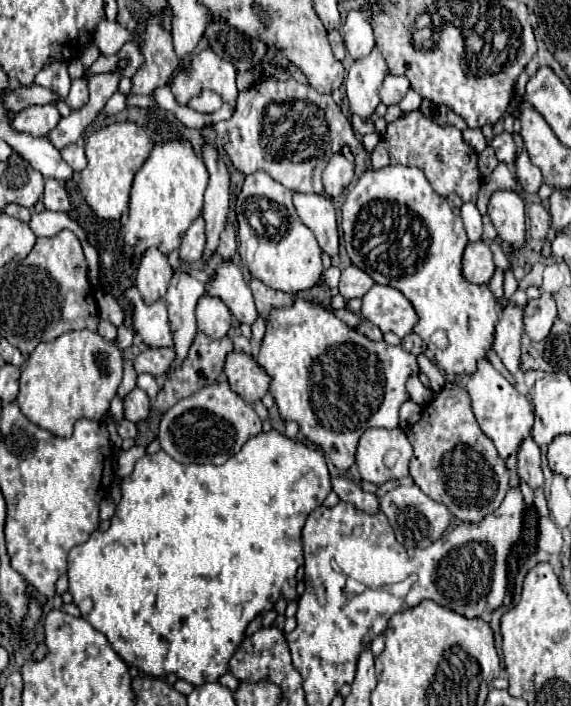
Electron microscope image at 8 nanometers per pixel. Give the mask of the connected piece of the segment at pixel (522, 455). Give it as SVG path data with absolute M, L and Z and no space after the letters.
M531 437L523 439L523 445L519 445L517 453L517 473L519 477L531 487L543 485L543 473L541 473L541 453L539 447Z

